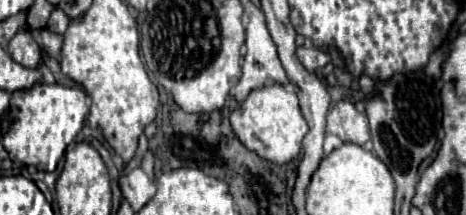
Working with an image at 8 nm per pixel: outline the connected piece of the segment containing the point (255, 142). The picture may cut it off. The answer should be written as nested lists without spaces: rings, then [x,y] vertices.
[[[274,83],[270,87],[254,89],[246,101],[232,111],[230,115],[232,129],[236,137],[254,153],[258,153],[262,159],[270,163],[284,165],[300,155],[302,151],[302,139],[308,133],[308,123],[304,121],[298,105],[298,97],[292,89]]]

